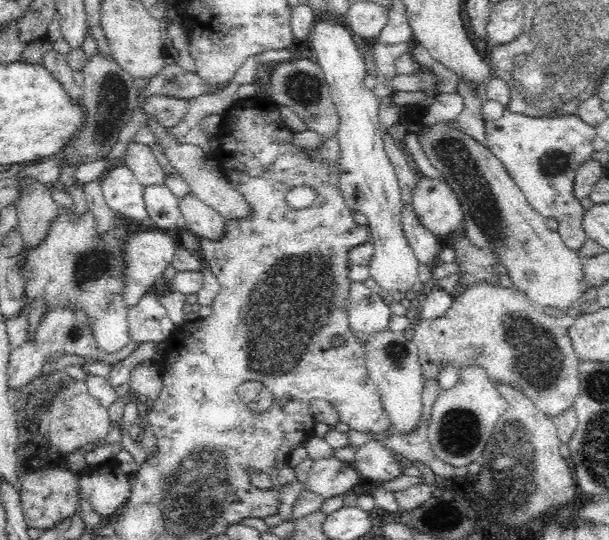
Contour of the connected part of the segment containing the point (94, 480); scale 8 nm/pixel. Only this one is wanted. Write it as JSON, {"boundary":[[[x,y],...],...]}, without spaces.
{"boundary":[[[91,468],[79,477],[79,488],[99,516],[109,517],[121,504],[127,504],[132,481],[117,468]]]}

